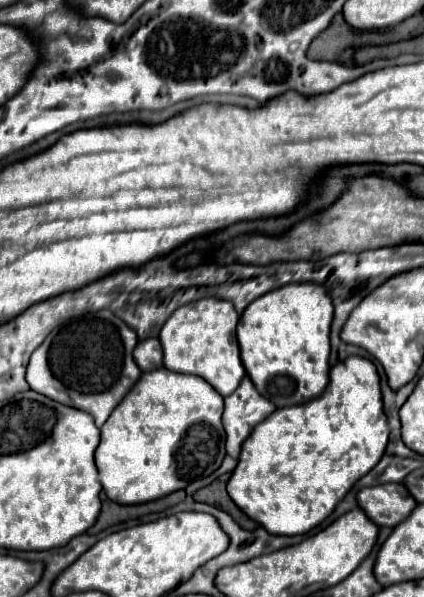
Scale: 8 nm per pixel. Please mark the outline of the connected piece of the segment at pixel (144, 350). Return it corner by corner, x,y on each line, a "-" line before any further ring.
143,339
133,351
135,363
141,371
155,371
163,367
163,349
159,339

